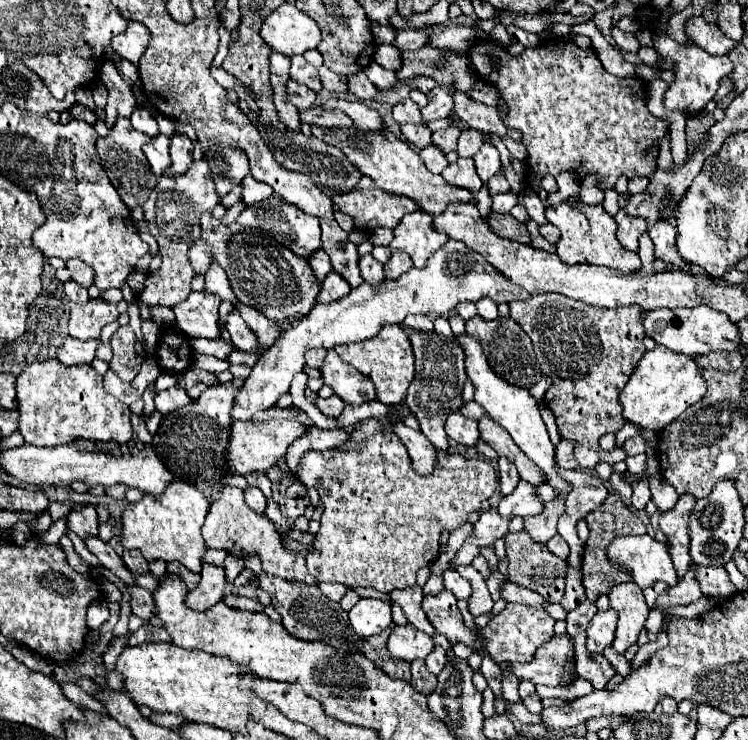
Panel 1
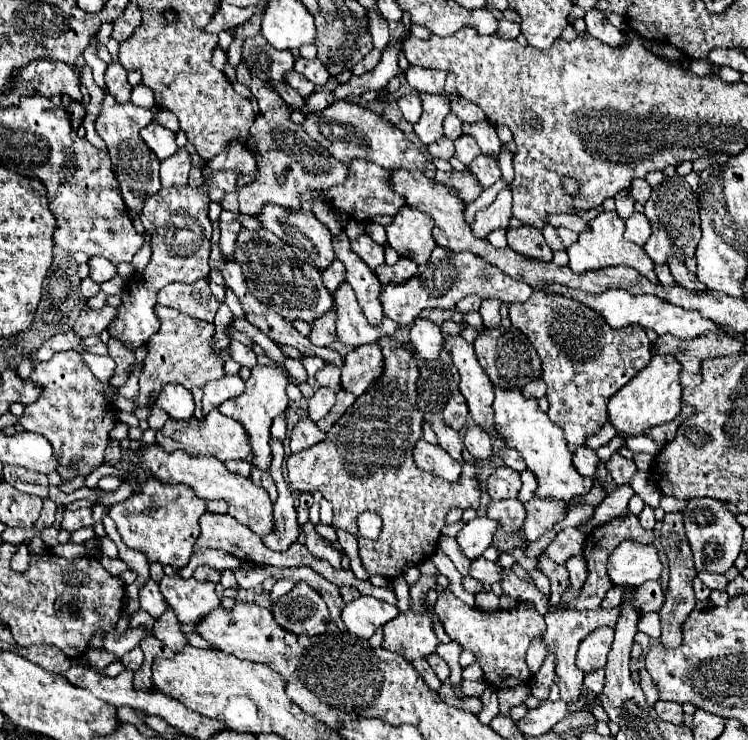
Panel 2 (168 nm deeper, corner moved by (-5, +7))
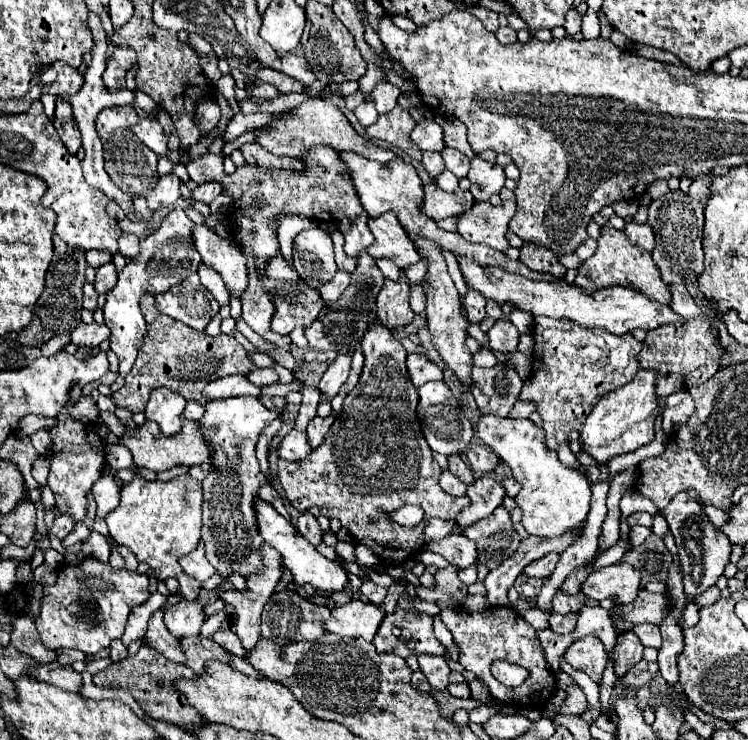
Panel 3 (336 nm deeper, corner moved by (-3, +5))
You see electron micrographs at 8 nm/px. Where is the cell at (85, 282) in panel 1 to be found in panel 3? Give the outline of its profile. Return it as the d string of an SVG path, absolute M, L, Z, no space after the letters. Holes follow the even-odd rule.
M106 263L106 265L100 265L96 269L96 281L94 281L94 287L98 293L108 293L114 285L116 285L116 269L114 269L114 263Z

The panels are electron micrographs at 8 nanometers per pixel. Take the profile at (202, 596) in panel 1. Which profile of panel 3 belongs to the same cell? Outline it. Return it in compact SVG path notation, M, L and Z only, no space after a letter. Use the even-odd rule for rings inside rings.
M182 599L176 605L168 607L164 613L164 623L174 637L188 637L200 633L204 619L206 619L204 605L198 599L194 601Z

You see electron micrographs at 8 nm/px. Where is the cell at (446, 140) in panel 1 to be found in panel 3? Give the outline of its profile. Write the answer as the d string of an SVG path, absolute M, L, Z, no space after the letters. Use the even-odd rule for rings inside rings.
M424 151L424 153L422 153L422 163L424 163L426 171L432 175L432 179L434 179L436 175L440 175L440 171L444 171L444 159L442 159L442 155L436 153L436 151Z

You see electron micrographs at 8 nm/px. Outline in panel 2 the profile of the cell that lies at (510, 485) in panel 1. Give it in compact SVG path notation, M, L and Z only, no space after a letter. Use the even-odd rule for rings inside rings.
M498 467L486 479L486 493L490 499L510 499L516 497L520 491L520 475L508 467Z

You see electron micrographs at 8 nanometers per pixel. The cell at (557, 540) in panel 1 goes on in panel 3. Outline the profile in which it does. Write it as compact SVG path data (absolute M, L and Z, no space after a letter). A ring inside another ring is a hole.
M558 553L544 555L542 559L536 559L536 561L532 561L532 563L530 563L530 565L524 569L524 573L526 573L528 577L546 579L546 577L550 577L550 575L552 575L552 571L554 571L554 567L556 567L558 559L560 559L560 555L558 555Z

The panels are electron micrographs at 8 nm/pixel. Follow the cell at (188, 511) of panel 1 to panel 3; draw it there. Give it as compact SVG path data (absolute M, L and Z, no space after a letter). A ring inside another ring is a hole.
M140 475L132 479L132 483L122 487L120 505L106 515L106 523L110 535L120 543L126 545L140 563L148 563L152 573L158 579L174 577L180 583L180 591L184 599L196 599L202 583L190 579L182 567L180 557L194 551L200 541L200 507L202 507L202 485L186 475L174 477L170 481L146 481Z

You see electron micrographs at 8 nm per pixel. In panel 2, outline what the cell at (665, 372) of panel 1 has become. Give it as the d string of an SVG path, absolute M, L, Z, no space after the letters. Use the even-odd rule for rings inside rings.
M654 355L650 363L632 379L626 387L622 387L614 397L608 401L608 421L616 429L618 435L634 437L634 435L646 435L650 427L664 425L672 421L680 411L680 363L674 357L668 355Z

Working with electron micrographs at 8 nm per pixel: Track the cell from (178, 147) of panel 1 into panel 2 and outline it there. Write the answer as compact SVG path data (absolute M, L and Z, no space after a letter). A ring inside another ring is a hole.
M178 149L172 157L160 163L160 183L162 187L182 187L188 183L190 173L190 153L186 149Z

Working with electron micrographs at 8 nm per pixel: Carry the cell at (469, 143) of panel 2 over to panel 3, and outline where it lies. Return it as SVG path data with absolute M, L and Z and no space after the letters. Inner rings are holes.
M446 147L446 149L442 149L442 157L446 163L446 169L450 169L458 179L466 177L466 173L470 169L470 159L462 151Z

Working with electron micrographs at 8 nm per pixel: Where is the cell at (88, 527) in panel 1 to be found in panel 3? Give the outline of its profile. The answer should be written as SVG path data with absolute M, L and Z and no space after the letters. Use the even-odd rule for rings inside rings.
M58 513L56 519L54 519L54 523L52 523L52 527L50 527L50 533L54 533L54 535L60 537L60 539L64 539L72 529L74 529L74 519L72 519L72 515L62 515L62 513Z

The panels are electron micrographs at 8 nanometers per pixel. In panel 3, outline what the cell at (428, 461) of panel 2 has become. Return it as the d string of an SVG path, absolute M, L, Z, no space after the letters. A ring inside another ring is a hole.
M448 469L442 471L442 477L440 477L440 485L446 493L450 495L466 495L466 485L456 477L452 475Z

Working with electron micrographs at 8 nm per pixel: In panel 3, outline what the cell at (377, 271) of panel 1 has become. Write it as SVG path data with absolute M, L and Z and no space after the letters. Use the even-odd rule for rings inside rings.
M360 215L356 219L352 219L352 229L344 235L346 243L344 243L344 251L348 257L358 259L360 253L368 251L368 247L374 243L374 235L368 229L368 215Z

